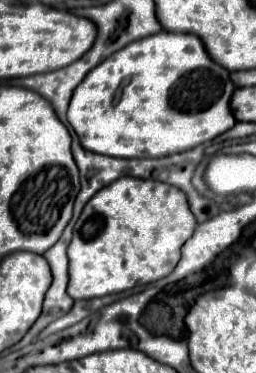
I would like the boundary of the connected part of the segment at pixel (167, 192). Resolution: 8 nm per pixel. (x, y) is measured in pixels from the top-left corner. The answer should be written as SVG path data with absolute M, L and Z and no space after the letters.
M121 177L111 185L97 191L85 205L81 217L75 223L73 239L69 243L69 287L67 293L73 299L95 299L111 293L121 293L137 285L147 285L167 277L181 257L183 243L193 235L195 217L187 205L183 191L173 189L167 183L145 181L137 177Z

